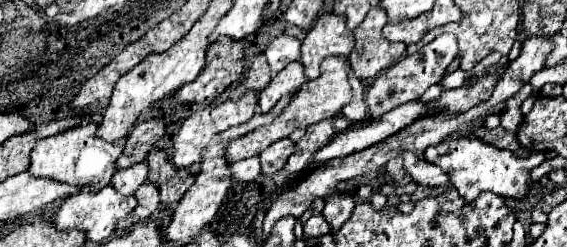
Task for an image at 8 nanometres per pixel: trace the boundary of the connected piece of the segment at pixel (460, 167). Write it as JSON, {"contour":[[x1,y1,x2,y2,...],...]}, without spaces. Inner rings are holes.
{"contour":[[447,138,437,146,431,146,425,150,425,160,431,164,437,164,445,170,449,176,449,182,457,188,457,192,467,200,475,200,479,192,489,190,497,196,513,196,521,198,525,196,525,184,527,184,527,174,543,164,547,158,543,152,531,152,527,158,515,158,513,152,509,150,499,150,493,148,491,144,479,140,479,138]]}

